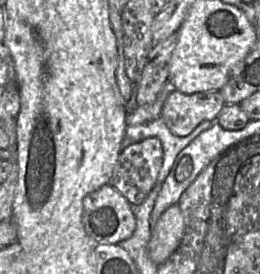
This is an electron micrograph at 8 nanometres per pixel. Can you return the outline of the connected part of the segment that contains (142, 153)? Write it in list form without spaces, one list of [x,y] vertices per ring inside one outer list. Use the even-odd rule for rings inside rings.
[[[146,138],[122,149],[109,184],[131,205],[141,204],[157,183],[163,161],[161,141]]]

